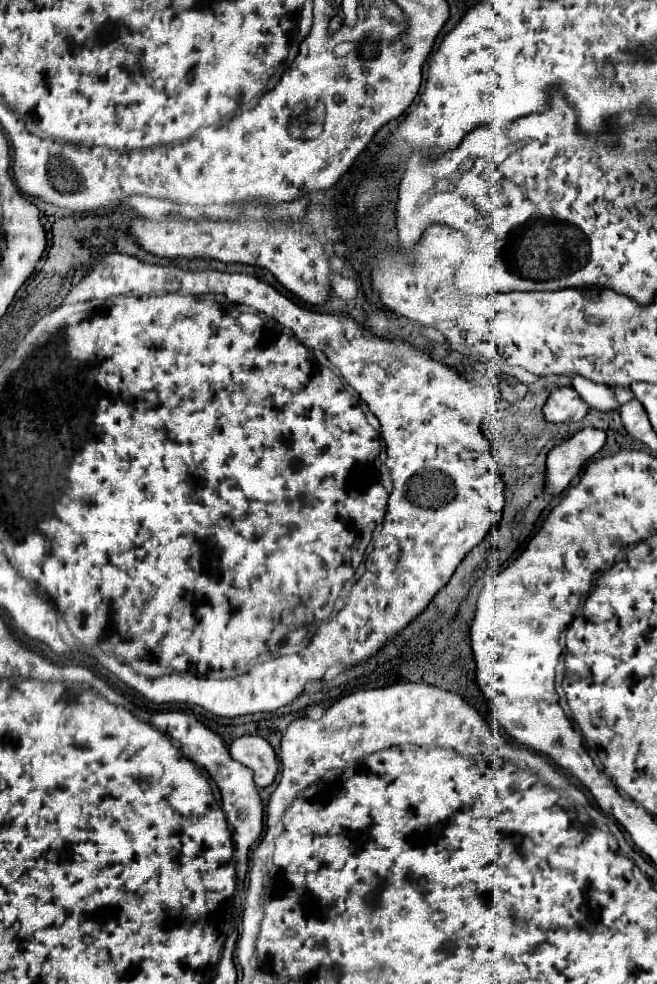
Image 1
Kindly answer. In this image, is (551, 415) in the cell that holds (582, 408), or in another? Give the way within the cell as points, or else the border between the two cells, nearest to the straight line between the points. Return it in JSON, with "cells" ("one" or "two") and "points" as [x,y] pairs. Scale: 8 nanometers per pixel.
{"cells":"one","points":[[566,412]]}

